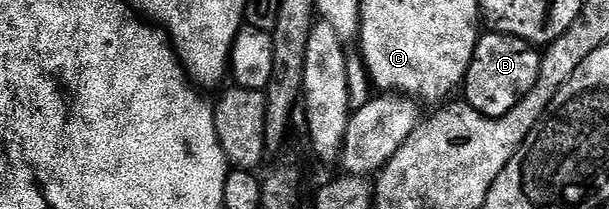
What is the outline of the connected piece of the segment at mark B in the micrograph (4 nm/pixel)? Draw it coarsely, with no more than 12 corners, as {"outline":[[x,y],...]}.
{"outline":[[496,31],[479,39],[464,100],[508,114],[536,86],[542,56]]}

